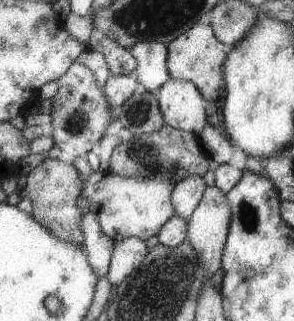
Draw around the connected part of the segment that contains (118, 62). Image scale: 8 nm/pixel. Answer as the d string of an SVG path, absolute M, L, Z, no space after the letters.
M94 28L87 46L90 50L103 55L113 75L134 74L138 68L138 61L129 48L124 48L97 28Z

